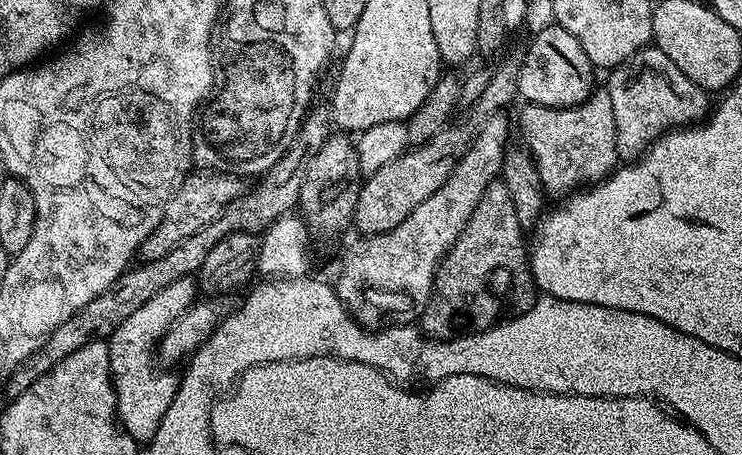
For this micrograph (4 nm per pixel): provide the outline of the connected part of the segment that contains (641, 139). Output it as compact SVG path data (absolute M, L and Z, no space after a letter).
M655 46L640 48L626 63L611 69L607 76L616 155L621 161L631 162L643 156L664 133L695 125L709 115L709 93L692 84L690 78Z

